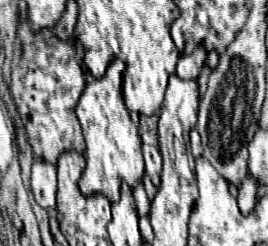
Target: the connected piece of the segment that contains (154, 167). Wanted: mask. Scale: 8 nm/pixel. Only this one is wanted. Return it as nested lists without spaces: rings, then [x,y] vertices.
[[[142,143],[142,153],[144,153],[144,161],[146,161],[146,175],[158,187],[160,185],[160,171],[162,171],[162,157],[160,157],[158,145]]]

